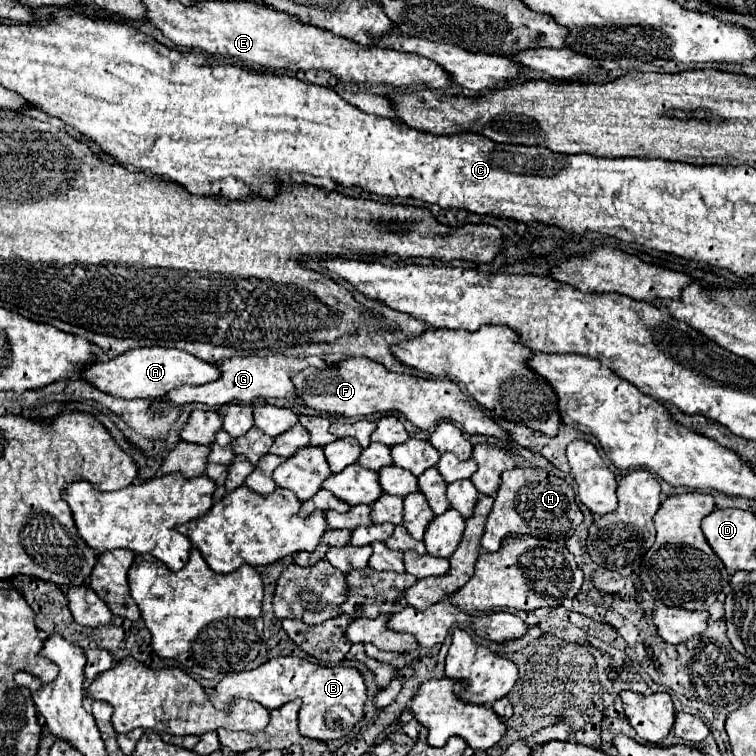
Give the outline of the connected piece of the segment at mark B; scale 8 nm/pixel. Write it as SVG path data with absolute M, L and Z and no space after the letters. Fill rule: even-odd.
M277 656L249 672L239 672L223 678L215 686L215 694L211 694L211 702L215 702L217 708L227 708L225 702L229 702L231 698L255 700L268 710L287 704L293 698L301 698L303 704L299 710L299 732L307 738L317 738L325 742L343 738L363 718L363 706L367 702L367 686L363 674L357 668L325 666L325 664L313 664L303 658Z

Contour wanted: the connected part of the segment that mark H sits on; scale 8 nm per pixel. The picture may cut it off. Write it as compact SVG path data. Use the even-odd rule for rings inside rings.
M513 468L509 472L503 472L501 476L501 488L495 494L495 504L485 524L481 548L487 552L497 552L501 540L509 534L547 536L547 540L565 540L573 536L575 528L581 522L583 514L575 504L575 492L563 478L553 476L541 468Z

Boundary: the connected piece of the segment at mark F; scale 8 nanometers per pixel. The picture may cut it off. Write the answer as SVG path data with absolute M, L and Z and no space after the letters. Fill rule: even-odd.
M347 358L329 368L305 368L297 376L293 376L299 398L319 412L341 414L341 416L369 416L375 412L397 412L403 414L411 424L421 430L431 428L431 424L449 420L457 424L467 434L479 434L493 438L497 442L511 440L509 432L497 426L491 418L483 414L483 410L473 408L467 400L463 400L463 392L451 380L425 380L411 374L389 372L383 364L367 360L367 358Z

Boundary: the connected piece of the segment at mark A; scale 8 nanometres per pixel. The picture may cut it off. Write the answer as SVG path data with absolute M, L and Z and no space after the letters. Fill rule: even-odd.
M135 348L131 352L125 352L117 358L111 358L107 362L97 362L91 364L83 370L81 378L85 378L87 382L95 384L99 390L119 396L119 398L161 398L163 394L191 384L191 386L199 386L199 384L207 384L213 382L221 376L221 370L217 368L217 364L205 362L193 354L187 354L183 350L175 350L175 348Z

